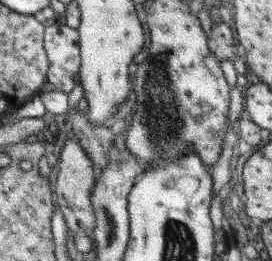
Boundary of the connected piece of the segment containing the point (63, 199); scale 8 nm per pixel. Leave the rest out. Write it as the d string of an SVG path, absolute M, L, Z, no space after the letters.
M71 138L64 144L63 150L59 153L59 169L54 174L56 179L55 185L55 202L65 216L65 222L70 226L71 236L80 232L86 232L93 236L97 215L93 209L92 190L96 185L97 168L89 153L83 150L79 144L79 139Z

